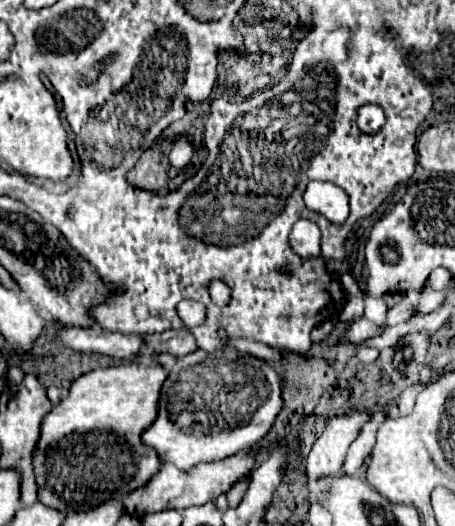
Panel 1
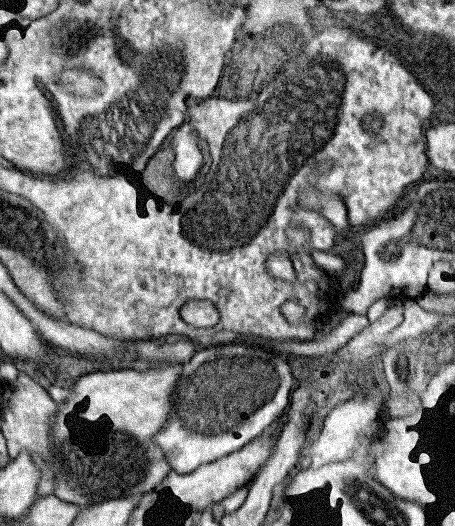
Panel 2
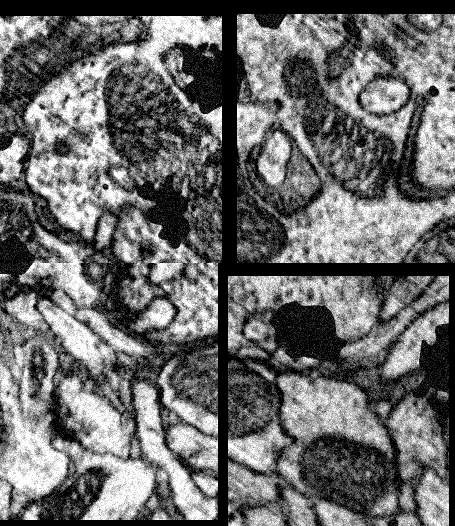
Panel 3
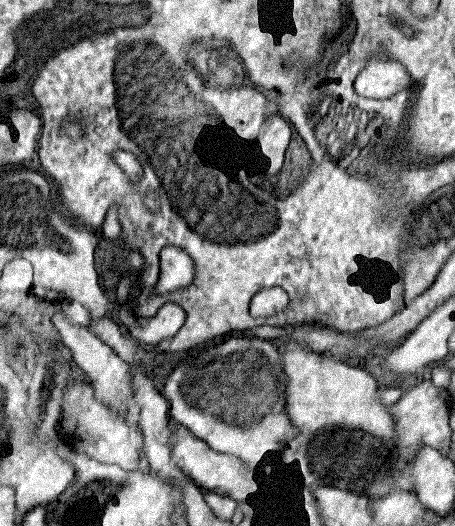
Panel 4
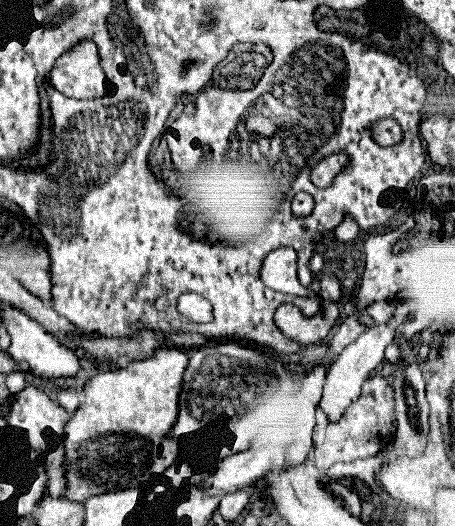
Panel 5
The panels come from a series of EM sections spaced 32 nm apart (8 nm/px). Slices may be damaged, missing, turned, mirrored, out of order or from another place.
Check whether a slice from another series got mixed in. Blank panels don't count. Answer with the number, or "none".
none

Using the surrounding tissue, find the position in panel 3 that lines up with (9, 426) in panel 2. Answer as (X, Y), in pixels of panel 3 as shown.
(440, 443)

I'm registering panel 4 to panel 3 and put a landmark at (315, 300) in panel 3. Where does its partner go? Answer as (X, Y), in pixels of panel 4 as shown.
(324, 278)

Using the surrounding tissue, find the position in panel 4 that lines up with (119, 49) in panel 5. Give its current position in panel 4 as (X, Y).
(344, 51)

